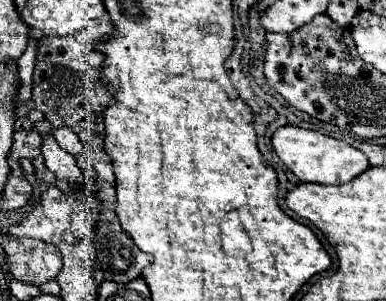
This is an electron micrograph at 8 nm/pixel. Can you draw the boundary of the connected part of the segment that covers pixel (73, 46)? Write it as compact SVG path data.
M109 18L97 20L93 26L79 30L69 36L41 36L37 42L37 62L33 72L33 102L45 118L55 128L71 128L79 142L85 146L85 152L91 154L91 162L111 162L111 158L103 152L103 112L109 104L113 104L111 92L107 92L105 84L99 80L103 54L97 56L93 52L95 40L105 40L113 32L113 24Z

